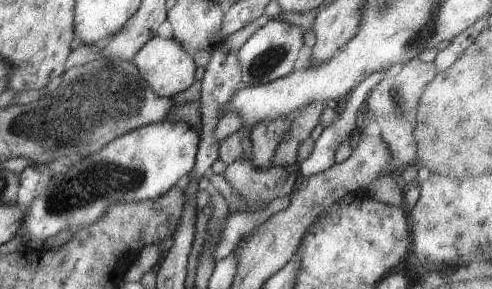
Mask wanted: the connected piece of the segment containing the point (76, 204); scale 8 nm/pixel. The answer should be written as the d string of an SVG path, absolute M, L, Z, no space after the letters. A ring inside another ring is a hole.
M166 120L130 131L121 137L115 138L104 148L94 151L87 157L77 157L72 161L70 168L65 173L55 173L49 176L49 184L41 188L31 205L22 214L22 223L18 234L23 236L23 247L31 240L45 243L47 238L52 238L62 231L75 232L87 226L92 226L106 214L114 205L153 201L174 188L177 181L189 175L194 170L199 132L182 120Z

